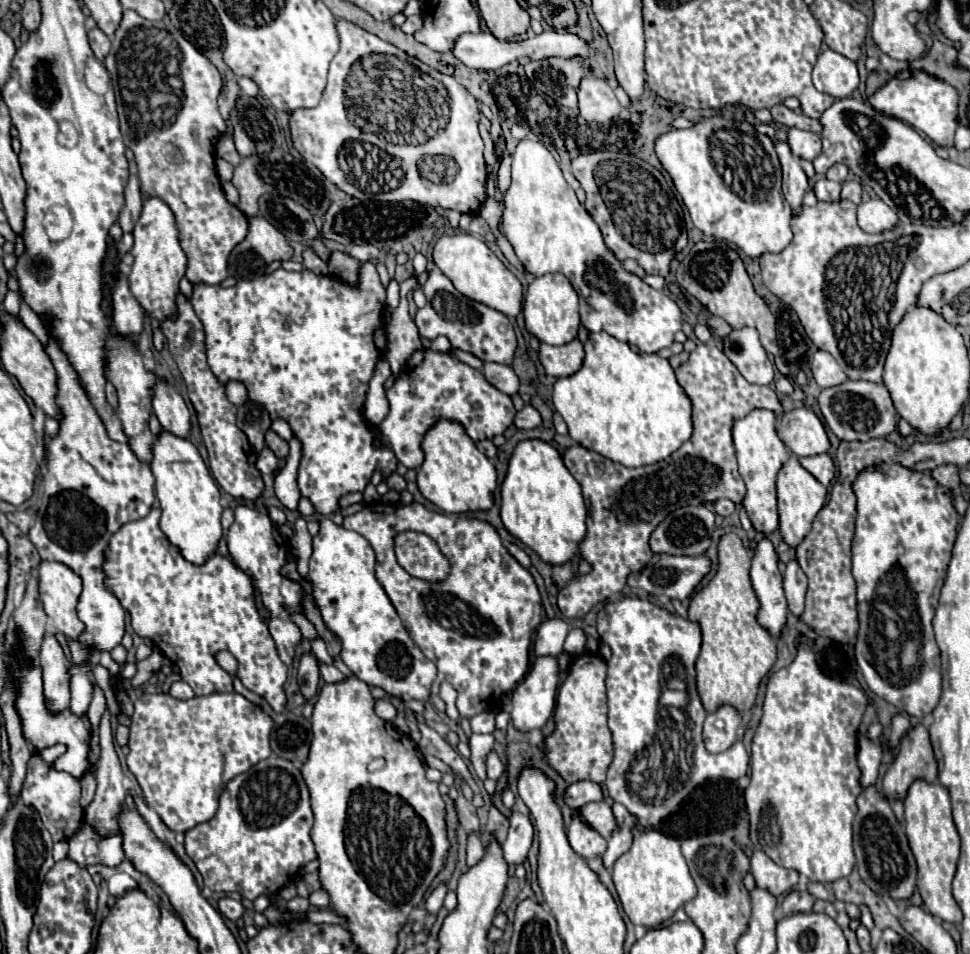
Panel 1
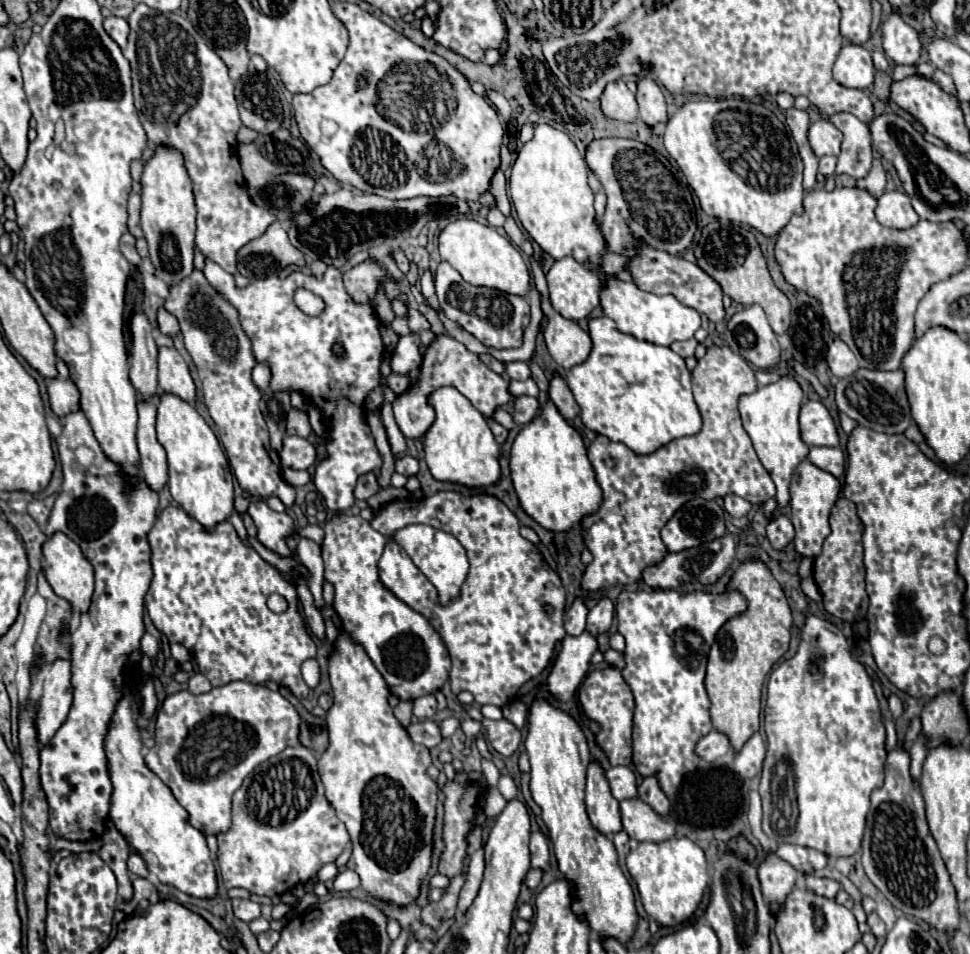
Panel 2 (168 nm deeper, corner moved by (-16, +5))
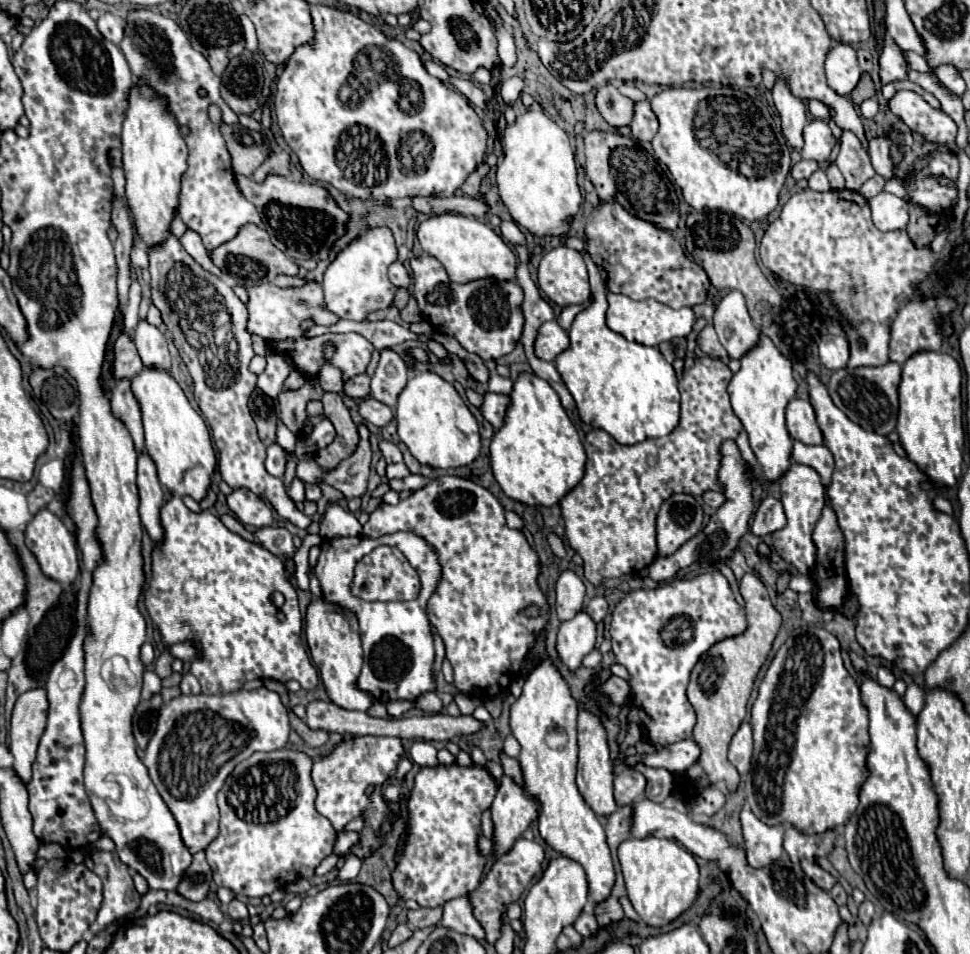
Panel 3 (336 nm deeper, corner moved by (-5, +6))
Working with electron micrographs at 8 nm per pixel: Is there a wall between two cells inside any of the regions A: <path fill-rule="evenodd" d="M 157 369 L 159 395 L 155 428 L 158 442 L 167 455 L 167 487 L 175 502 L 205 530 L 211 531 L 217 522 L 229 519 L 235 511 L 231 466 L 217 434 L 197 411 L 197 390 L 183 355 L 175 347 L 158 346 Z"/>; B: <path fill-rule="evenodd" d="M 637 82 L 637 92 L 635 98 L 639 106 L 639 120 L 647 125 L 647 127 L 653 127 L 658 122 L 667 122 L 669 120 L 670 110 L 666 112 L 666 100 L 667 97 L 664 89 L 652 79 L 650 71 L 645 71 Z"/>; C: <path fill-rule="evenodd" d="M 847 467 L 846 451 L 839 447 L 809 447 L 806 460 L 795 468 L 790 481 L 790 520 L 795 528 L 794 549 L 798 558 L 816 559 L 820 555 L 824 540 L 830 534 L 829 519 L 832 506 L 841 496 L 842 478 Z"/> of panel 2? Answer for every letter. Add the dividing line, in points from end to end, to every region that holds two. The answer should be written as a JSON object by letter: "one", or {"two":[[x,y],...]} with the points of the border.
{"A":{"two":[[159,391],[167,390],[194,404]]},"B":"one","C":{"two":[[806,459],[824,469],[841,480]]}}

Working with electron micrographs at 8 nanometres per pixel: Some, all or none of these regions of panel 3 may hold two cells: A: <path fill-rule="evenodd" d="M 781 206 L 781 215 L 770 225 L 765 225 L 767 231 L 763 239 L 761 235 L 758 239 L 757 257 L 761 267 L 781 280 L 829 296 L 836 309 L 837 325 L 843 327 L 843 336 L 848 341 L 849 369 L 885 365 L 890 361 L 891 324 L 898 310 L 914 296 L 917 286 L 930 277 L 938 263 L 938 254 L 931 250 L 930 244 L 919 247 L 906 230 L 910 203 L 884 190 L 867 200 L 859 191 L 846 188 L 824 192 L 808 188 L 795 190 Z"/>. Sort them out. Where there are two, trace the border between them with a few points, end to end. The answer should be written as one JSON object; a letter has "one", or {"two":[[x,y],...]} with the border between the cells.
{"A":{"two":[[868,200],[871,221],[880,230],[905,229]]}}

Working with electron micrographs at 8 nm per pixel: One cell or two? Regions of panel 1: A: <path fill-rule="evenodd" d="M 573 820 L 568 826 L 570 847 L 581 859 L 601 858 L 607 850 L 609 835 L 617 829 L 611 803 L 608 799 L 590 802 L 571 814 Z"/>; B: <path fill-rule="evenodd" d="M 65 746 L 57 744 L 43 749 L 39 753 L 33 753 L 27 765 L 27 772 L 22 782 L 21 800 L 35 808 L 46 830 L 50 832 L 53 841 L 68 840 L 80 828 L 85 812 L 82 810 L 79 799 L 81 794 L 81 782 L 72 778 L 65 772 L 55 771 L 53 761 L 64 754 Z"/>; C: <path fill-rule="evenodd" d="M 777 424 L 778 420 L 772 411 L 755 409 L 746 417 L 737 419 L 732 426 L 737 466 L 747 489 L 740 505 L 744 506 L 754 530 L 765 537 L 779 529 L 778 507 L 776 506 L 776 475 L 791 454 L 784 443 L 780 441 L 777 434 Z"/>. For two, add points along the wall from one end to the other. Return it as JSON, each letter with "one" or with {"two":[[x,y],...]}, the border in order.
{"A":{"two":[[573,818],[581,819],[590,828],[607,839]]},"B":"one","C":"one"}

